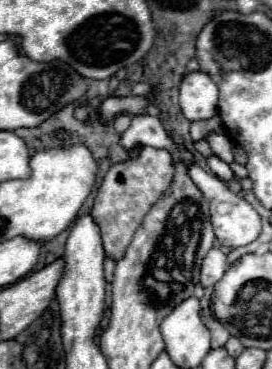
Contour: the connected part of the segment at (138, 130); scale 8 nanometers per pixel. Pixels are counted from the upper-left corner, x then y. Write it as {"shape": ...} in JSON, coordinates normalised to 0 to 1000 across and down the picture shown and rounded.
{"shape":[[[500,312],[500,317],[485,317],[485,339],[441,371],[441,393],[478,404],[478,398],[493,398],[507,388],[544,393],[544,398],[574,398],[574,404],[610,404],[647,436],[669,431],[669,436],[691,436],[691,442],[721,442],[713,415],[662,398],[618,366],[618,355],[596,344],[581,317],[559,317],[559,312]]]}

